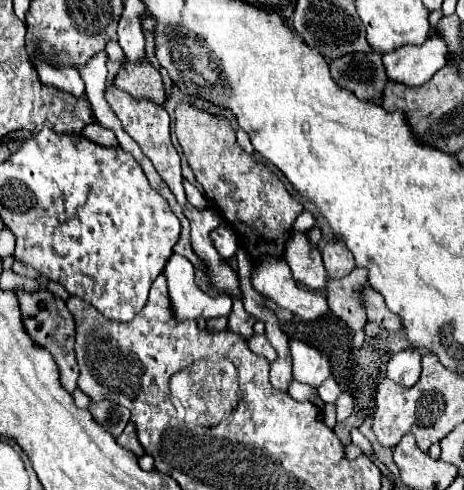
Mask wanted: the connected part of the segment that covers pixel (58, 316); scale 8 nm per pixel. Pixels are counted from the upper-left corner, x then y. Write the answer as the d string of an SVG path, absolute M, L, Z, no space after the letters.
M40 290L36 294L28 294L28 292L18 292L20 298L20 306L22 306L22 316L24 316L24 324L28 334L32 336L32 340L44 348L48 348L56 360L56 364L60 366L60 382L68 392L74 392L76 388L76 378L78 378L78 364L76 364L76 322L72 318L72 314L66 308L66 302L62 298L56 298L52 292L48 290Z

